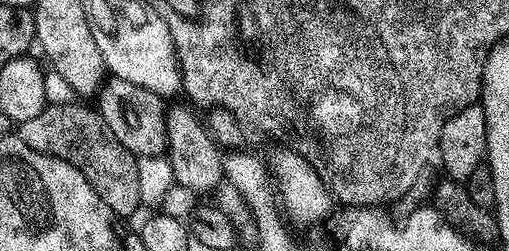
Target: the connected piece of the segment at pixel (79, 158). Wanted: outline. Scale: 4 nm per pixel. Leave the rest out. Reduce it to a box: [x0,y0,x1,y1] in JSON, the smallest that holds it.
[17,102,142,218]

